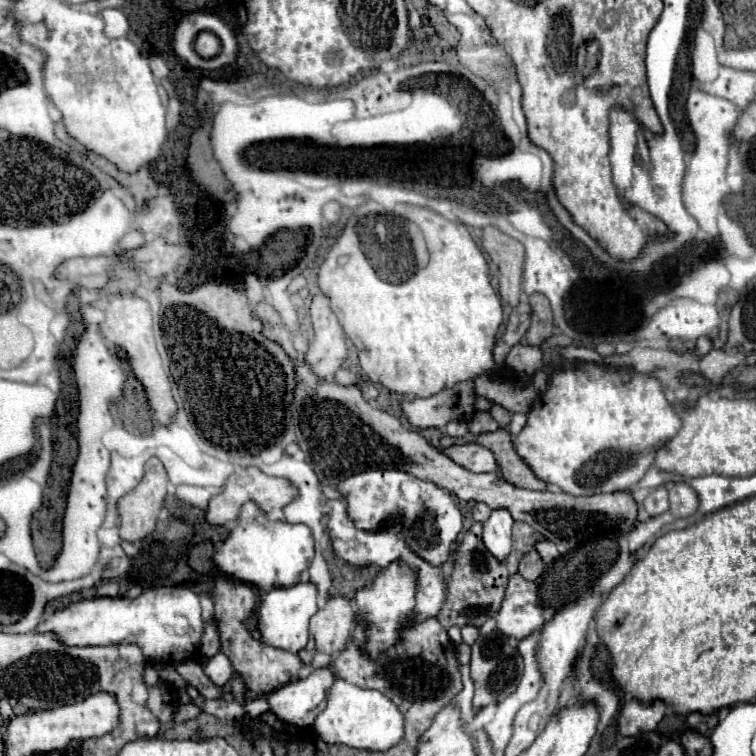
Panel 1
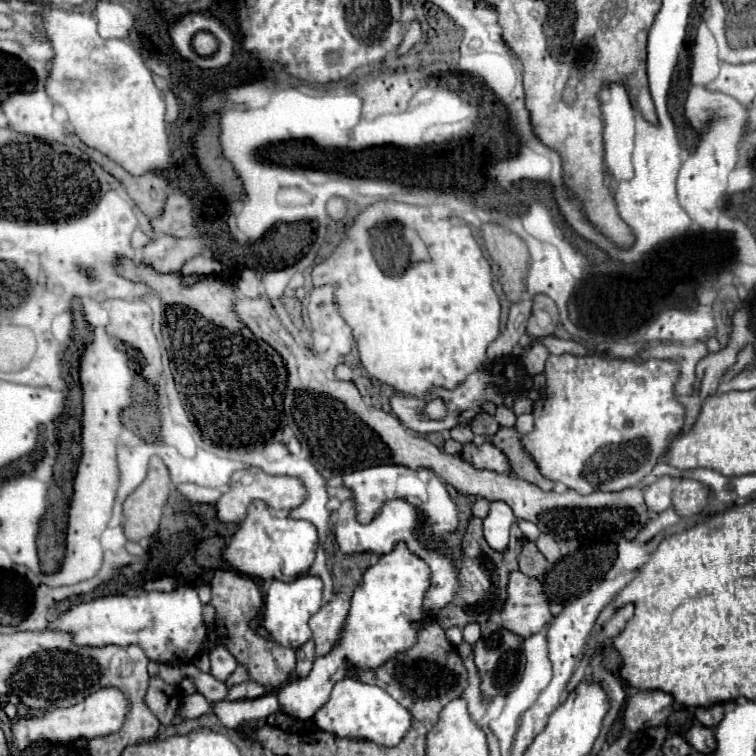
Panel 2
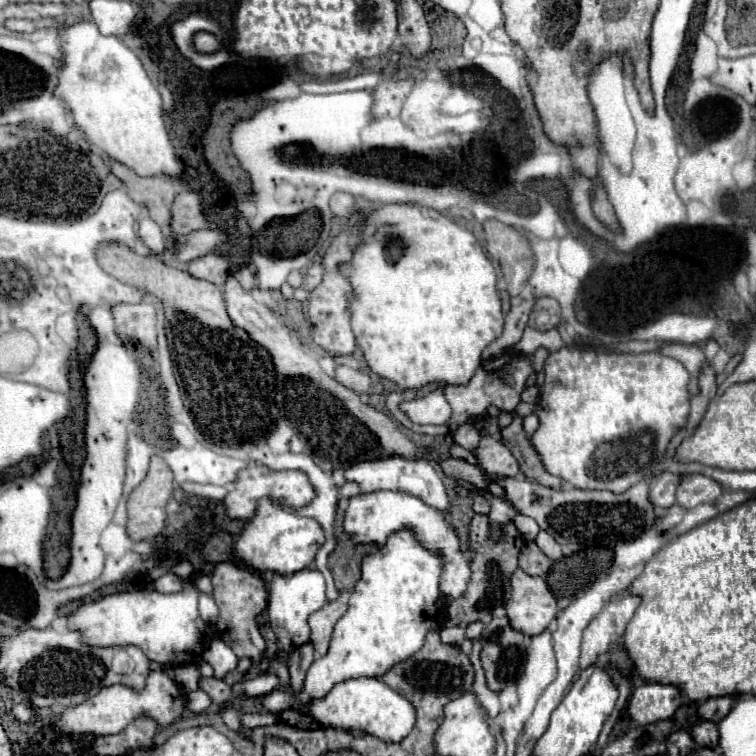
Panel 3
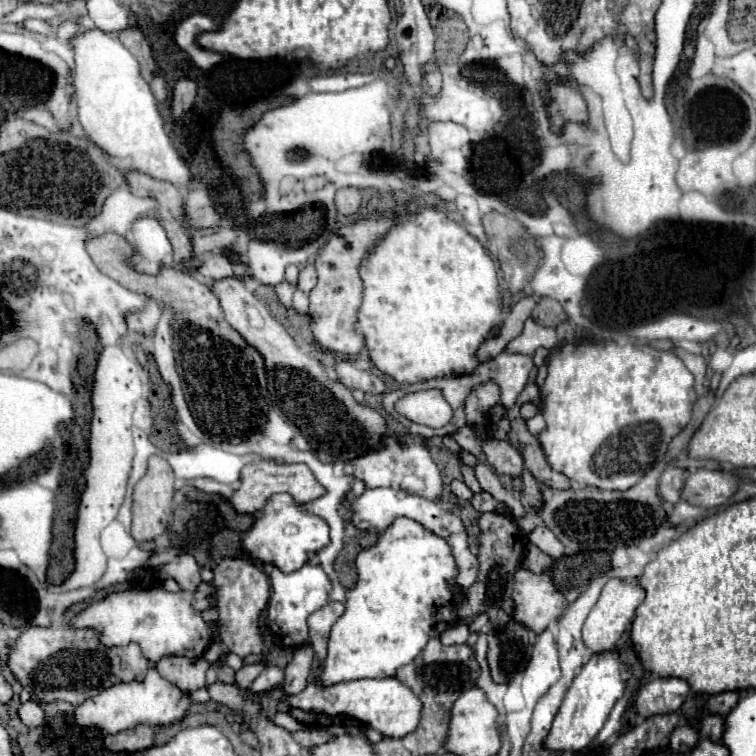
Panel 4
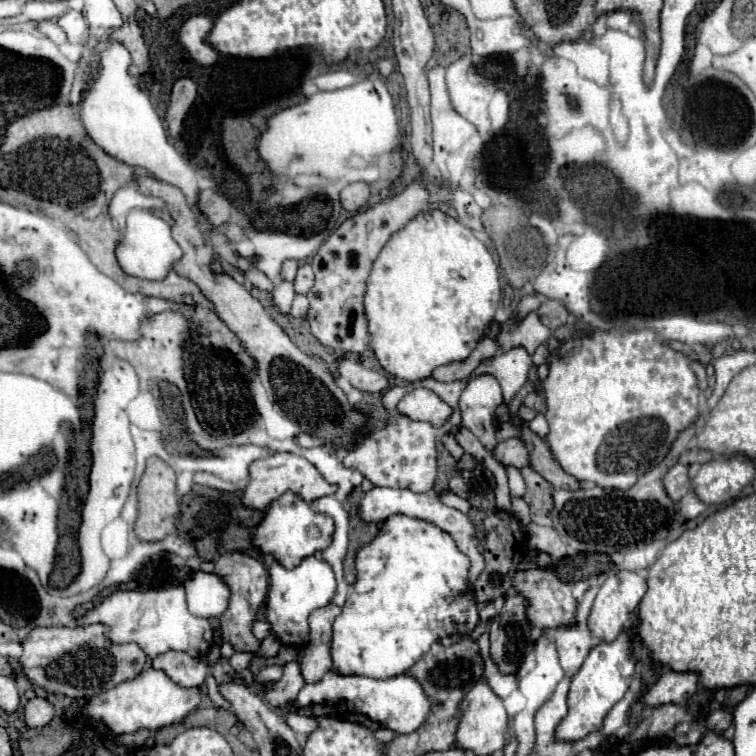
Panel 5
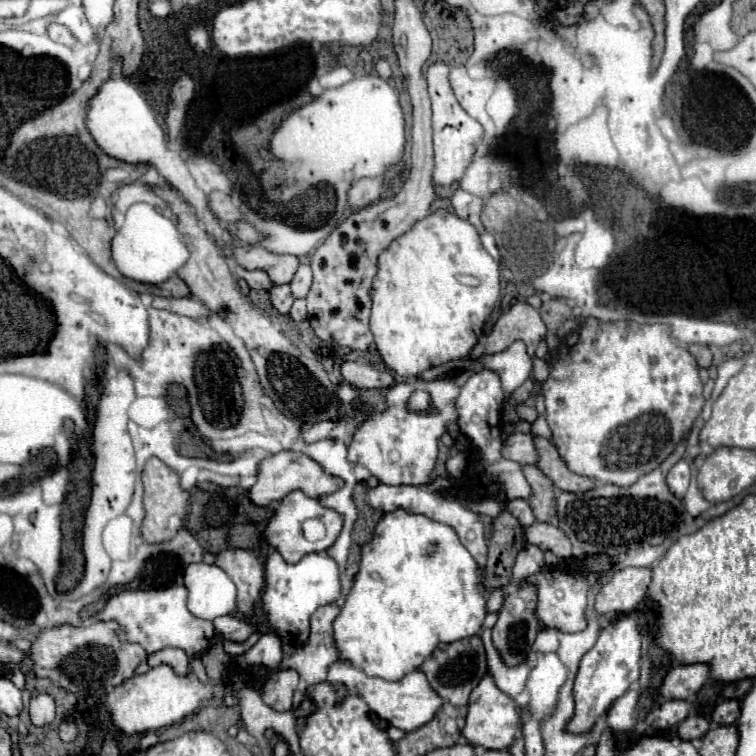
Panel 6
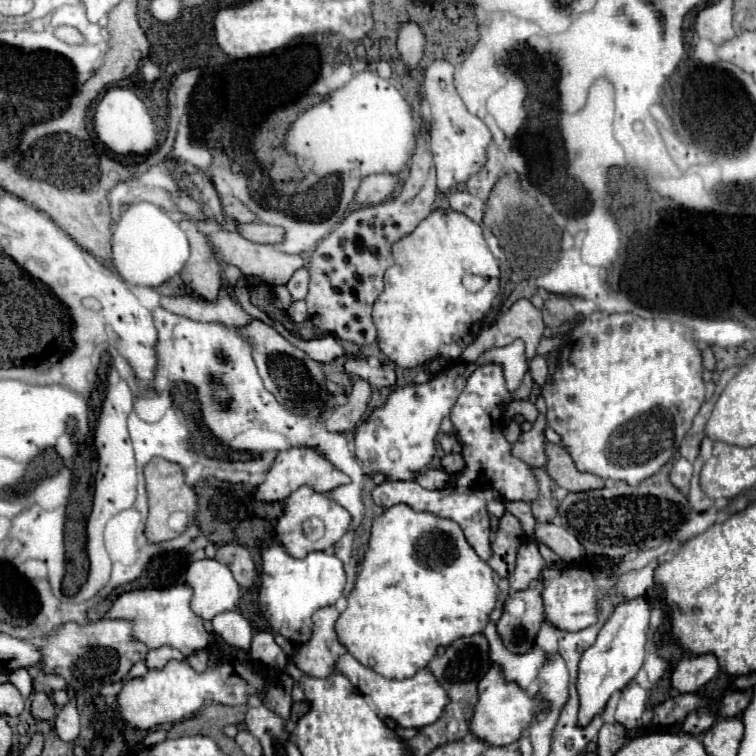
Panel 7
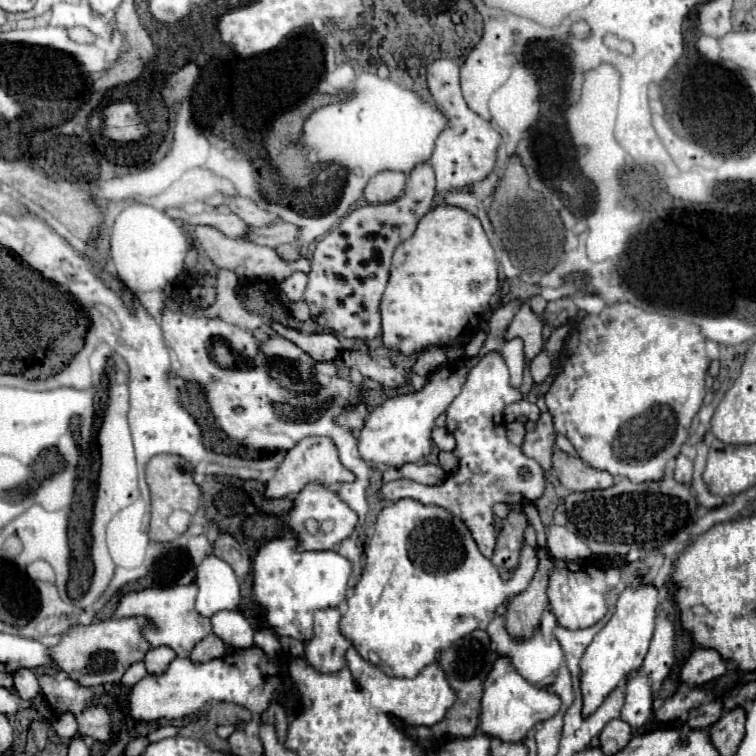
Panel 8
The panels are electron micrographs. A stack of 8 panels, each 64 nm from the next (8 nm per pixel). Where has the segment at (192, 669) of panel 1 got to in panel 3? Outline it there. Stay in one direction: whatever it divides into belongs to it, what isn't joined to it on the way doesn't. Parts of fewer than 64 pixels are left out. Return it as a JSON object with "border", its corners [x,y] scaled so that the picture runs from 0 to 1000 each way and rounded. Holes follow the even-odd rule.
{"border":[[[267,897],[265,910],[280,923],[283,931],[296,931],[296,929],[304,929],[307,926],[307,910],[296,899]]]}

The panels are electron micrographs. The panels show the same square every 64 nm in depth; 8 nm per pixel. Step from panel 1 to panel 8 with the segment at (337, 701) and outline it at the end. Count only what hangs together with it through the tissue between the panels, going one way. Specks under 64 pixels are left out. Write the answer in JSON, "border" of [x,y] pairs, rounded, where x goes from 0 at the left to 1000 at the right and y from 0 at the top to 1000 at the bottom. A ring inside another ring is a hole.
{"border":[[[468,854],[460,857],[458,873],[460,873],[460,884],[463,884],[468,899],[489,915],[489,926],[492,926],[495,937],[500,937],[503,942],[519,944],[519,947],[534,952],[537,958],[574,960],[577,955],[582,955],[590,947],[590,939],[603,929],[603,915],[593,905],[593,897],[587,894],[587,884],[582,884],[582,876],[569,878],[550,897],[519,897],[519,894],[511,894],[495,878],[487,878]]]}

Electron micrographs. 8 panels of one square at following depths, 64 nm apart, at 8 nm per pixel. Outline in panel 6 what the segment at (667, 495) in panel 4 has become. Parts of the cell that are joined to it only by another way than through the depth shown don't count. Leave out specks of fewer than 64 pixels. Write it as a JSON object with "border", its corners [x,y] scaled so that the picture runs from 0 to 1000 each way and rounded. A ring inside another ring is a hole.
{"border":[[[899,608],[892,614],[892,619],[884,624],[884,632],[881,632],[886,648],[902,659],[910,648],[910,640],[913,640],[913,614],[907,608]]]}

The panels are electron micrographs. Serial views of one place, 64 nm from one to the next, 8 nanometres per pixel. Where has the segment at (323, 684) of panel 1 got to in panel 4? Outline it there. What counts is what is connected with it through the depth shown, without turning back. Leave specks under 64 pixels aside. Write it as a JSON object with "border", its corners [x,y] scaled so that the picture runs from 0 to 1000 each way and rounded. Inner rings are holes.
{"border":[[[524,685],[503,709],[500,717],[489,725],[481,725],[471,735],[471,754],[474,770],[463,780],[458,794],[455,812],[439,828],[437,849],[434,849],[434,868],[426,876],[429,886],[426,894],[413,897],[431,907],[455,902],[455,899],[474,899],[474,897],[513,897],[526,889],[534,878],[542,878],[566,852],[566,847],[577,839],[585,839],[603,820],[603,802],[614,791],[611,783],[601,775],[603,765],[603,741],[598,735],[595,720],[553,693],[542,685]]]}

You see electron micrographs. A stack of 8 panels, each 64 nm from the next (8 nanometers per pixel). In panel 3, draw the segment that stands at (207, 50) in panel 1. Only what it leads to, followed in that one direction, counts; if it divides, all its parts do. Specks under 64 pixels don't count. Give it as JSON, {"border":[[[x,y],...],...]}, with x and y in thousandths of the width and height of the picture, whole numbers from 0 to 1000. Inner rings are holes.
{"border":[[[266,41],[257,48],[257,58],[259,58],[262,69],[286,69],[286,63],[291,63],[292,54],[291,50]]]}

